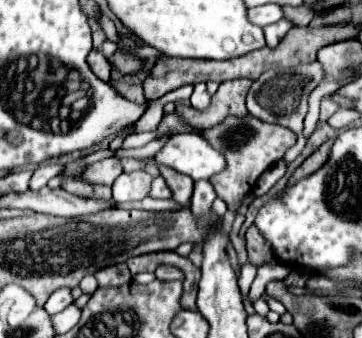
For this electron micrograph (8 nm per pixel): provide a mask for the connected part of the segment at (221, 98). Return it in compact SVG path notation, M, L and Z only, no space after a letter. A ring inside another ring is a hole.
M236 79L236 81L224 81L218 91L212 95L210 107L200 111L186 105L176 105L176 113L194 129L208 129L228 115L244 115L246 111L246 93L250 89L250 79Z

